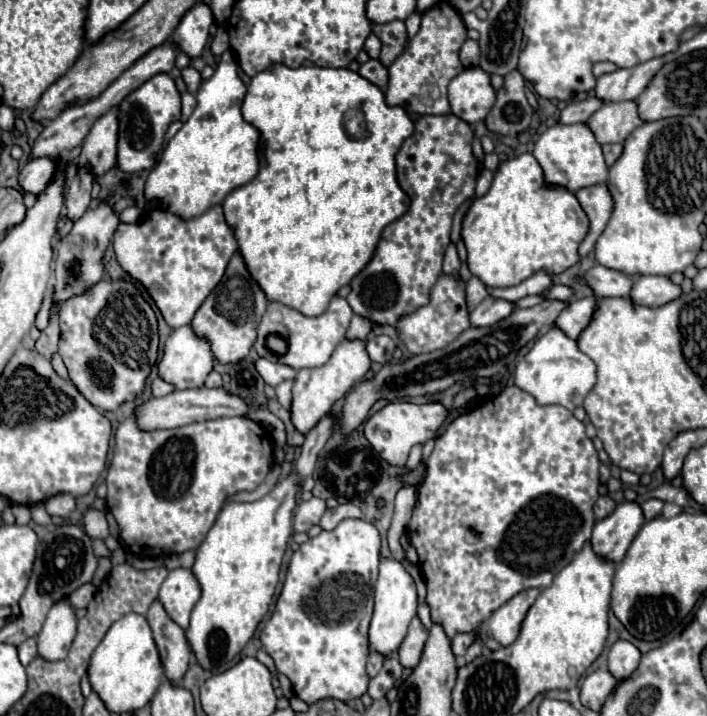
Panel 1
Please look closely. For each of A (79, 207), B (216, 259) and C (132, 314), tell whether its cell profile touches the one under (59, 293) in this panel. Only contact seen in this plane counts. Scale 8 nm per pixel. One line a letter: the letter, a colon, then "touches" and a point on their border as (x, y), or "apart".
A: touches (81, 216)
B: touches (115, 231)
C: touches (81, 294)

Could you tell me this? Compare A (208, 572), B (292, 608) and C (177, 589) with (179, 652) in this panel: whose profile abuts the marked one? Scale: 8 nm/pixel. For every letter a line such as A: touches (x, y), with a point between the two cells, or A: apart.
A: touches (187, 642)
B: apart
C: touches (169, 616)

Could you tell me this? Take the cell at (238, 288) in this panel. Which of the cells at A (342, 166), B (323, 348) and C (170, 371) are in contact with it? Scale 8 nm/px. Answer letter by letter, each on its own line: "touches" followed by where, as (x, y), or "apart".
A: touches (252, 277)
B: touches (258, 324)
C: touches (203, 338)

